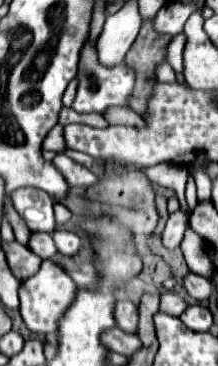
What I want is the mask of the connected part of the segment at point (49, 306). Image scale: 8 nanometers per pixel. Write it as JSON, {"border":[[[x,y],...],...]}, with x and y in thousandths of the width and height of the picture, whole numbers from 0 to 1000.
{"border":[[[197,713],[188,735],[124,768],[96,773],[87,784],[87,817],[96,817],[96,861],[124,883],[124,893],[161,910],[252,910],[271,872],[307,855],[307,844],[335,833],[335,811],[353,806],[353,779],[344,768],[307,751],[307,740],[243,719],[243,713]]]}

